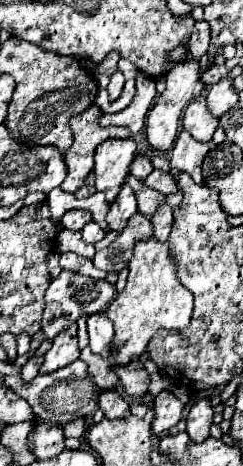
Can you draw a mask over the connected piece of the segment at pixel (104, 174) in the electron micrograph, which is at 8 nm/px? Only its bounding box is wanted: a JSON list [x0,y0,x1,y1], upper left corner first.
[95,139,135,201]

